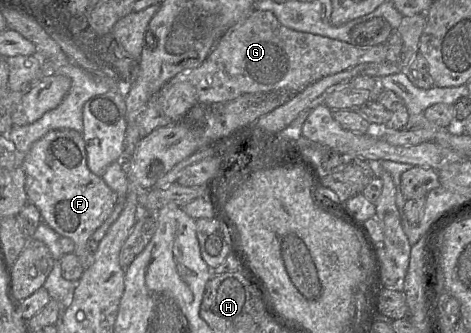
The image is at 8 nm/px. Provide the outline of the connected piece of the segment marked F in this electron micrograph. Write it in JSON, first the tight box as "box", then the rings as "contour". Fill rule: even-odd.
{"box":[23,129,117,269],"contour":[[[72,129],[52,130],[36,141],[24,156],[23,167],[26,174],[25,190],[28,202],[40,211],[42,221],[49,225],[60,236],[68,237],[75,244],[77,255],[83,269],[93,264],[94,254],[90,253],[86,244],[95,230],[111,215],[117,202],[117,194],[103,180],[88,168],[87,154],[83,135]]]}

